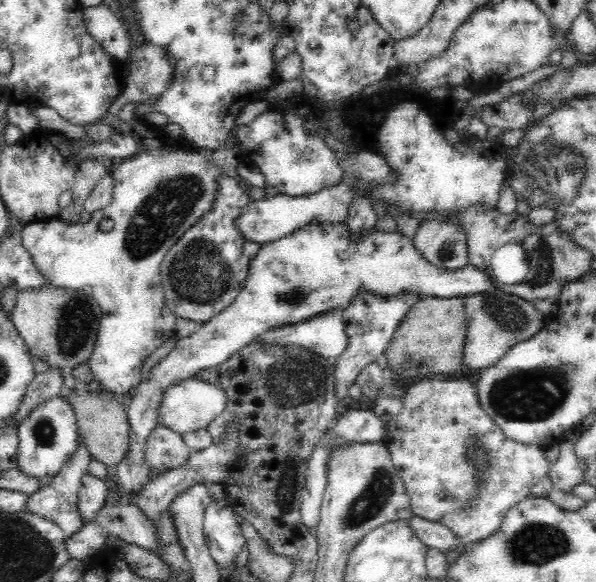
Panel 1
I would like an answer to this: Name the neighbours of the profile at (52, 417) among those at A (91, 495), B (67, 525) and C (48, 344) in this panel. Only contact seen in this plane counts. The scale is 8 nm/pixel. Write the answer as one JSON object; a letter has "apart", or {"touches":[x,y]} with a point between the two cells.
{"A":"apart","B":{"touches":[68,460]},"C":"apart"}

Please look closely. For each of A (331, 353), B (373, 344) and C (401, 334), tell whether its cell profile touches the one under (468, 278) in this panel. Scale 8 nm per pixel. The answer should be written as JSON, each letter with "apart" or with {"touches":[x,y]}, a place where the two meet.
{"A":{"touches":[301,320]},"B":{"touches":[381,296]},"C":{"touches":[443,297]}}

